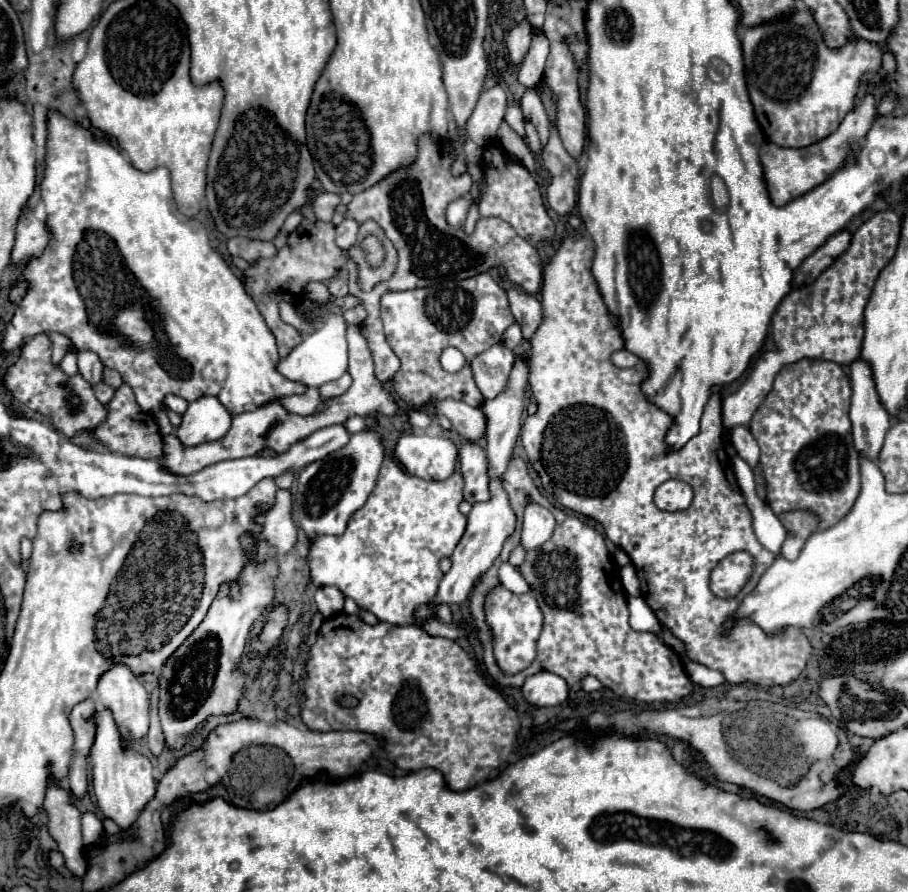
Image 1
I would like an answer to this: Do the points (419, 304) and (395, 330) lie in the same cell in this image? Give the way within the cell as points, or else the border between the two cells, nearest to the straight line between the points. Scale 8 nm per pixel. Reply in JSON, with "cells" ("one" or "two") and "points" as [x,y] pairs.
{"cells":"one","points":[[408,320]]}

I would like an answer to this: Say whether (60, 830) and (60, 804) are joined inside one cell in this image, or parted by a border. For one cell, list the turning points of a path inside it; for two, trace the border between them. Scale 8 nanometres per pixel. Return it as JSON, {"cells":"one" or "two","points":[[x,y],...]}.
{"cells":"one","points":[[57,818]]}

